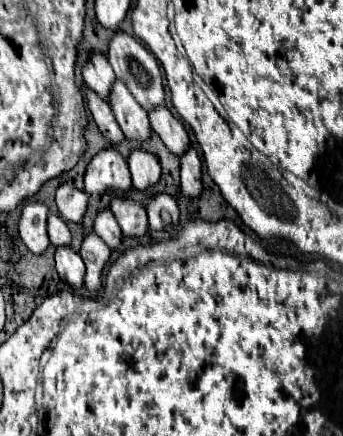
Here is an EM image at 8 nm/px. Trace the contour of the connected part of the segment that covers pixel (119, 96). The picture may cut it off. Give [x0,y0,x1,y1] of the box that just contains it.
[110,80,152,142]

